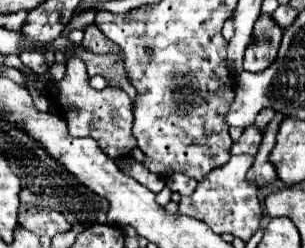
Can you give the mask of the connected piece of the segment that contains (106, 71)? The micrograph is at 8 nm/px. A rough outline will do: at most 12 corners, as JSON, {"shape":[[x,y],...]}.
{"shape":[[81,46],[71,54],[87,64],[89,78],[129,80],[123,62],[111,54],[93,54]]}

